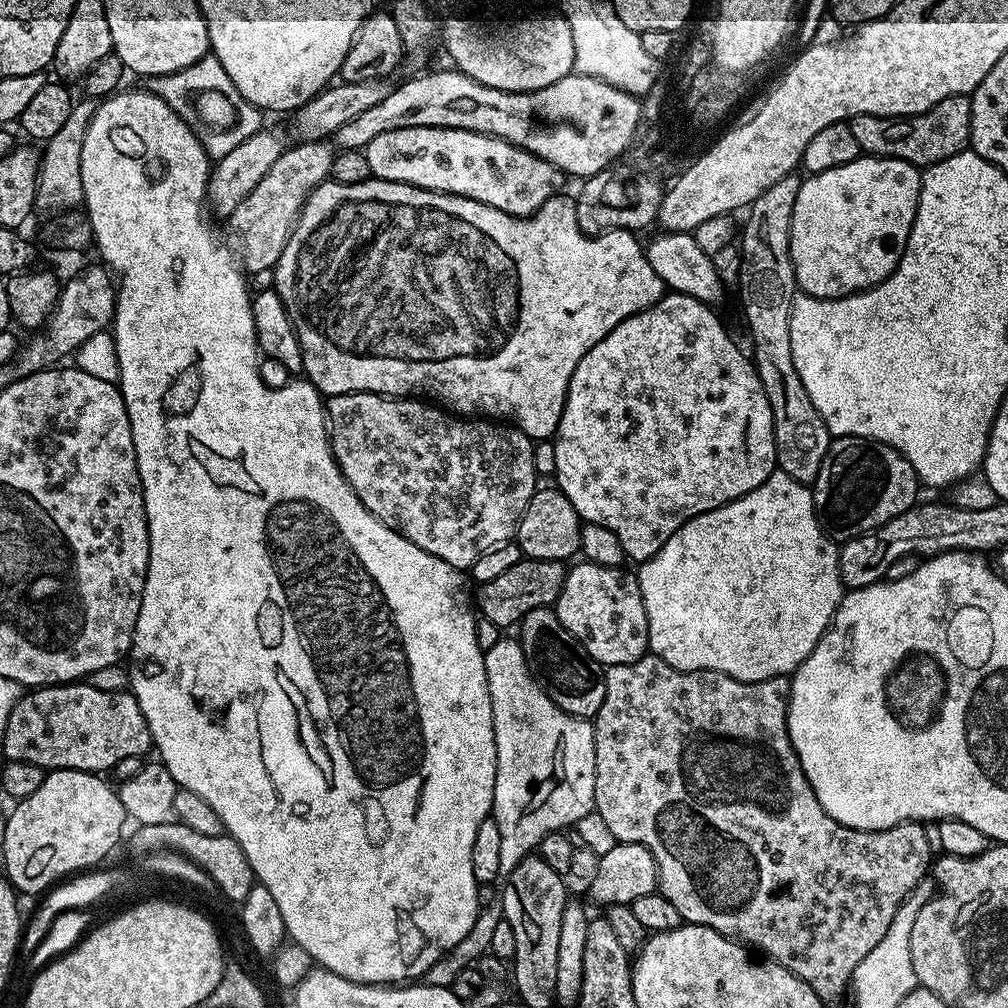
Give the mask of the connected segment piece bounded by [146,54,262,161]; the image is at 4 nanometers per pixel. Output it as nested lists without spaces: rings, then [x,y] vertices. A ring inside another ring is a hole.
[[[211,54],[203,56],[194,66],[186,66],[186,70],[178,70],[174,74],[154,76],[147,81],[147,91],[153,92],[198,138],[204,147],[204,153],[213,161],[221,160],[234,146],[246,142],[259,132],[262,127],[261,109],[250,103],[247,98],[230,82],[230,74],[218,62],[218,58]]]

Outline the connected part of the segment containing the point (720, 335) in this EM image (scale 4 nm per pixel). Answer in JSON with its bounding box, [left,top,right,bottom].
[554,292,776,562]

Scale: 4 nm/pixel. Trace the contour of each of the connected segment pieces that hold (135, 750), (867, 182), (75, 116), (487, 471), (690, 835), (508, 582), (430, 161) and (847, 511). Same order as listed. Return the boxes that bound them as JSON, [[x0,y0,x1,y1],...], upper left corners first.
[[2,682,153,773],[790,154,921,300],[36,98,97,212],[326,392,538,570],[594,654,934,1002],[474,558,567,628],[367,128,562,216],[811,436,918,542]]

